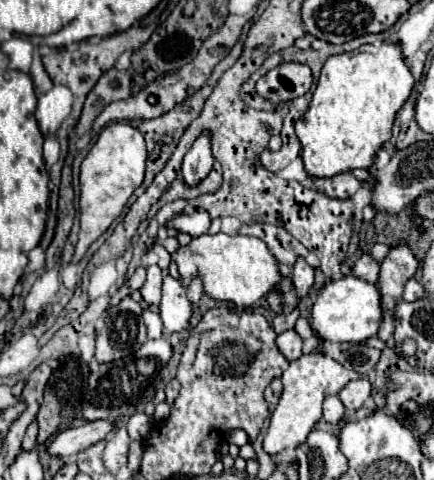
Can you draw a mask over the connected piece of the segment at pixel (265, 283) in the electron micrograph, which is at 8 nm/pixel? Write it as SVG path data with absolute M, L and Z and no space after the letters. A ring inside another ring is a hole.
M198 235L184 247L178 247L172 253L172 261L178 265L180 283L184 287L190 285L192 279L202 281L202 289L208 297L218 301L230 301L236 305L250 307L258 299L262 299L274 285L280 283L278 261L268 251L266 243L258 237L248 235Z

